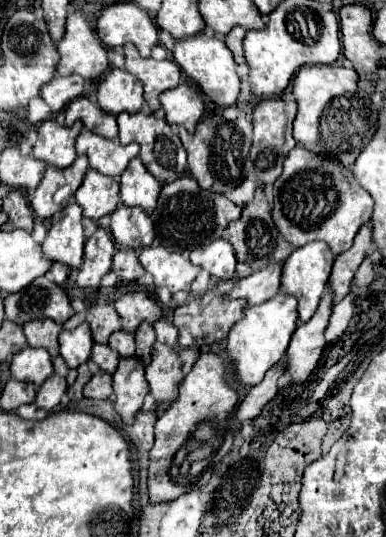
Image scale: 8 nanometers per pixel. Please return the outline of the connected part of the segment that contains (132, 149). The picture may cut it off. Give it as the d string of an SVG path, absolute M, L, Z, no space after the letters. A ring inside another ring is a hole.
M83 130L77 138L77 154L85 154L89 158L89 166L97 172L117 178L139 154L139 148L137 144L121 146L117 140L105 140L89 130Z

